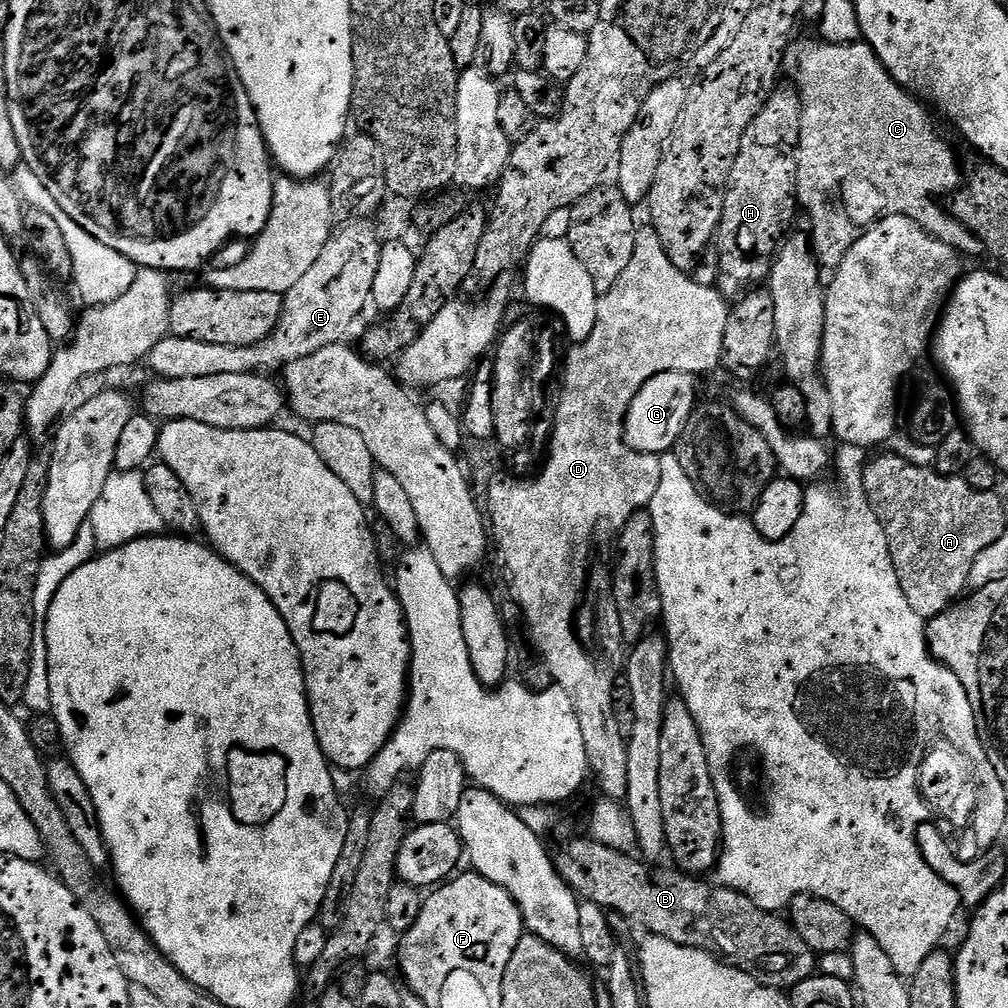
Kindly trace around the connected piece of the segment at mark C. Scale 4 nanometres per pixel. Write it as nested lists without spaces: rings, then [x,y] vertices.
[[[819,39],[789,43],[786,53],[787,67],[796,71],[795,87],[800,93],[803,109],[800,122],[800,147],[796,150],[796,199],[799,207],[808,212],[813,226],[810,243],[813,256],[821,271],[831,274],[842,264],[854,238],[841,238],[836,227],[829,222],[828,194],[824,189],[840,184],[847,216],[858,228],[866,228],[881,219],[885,212],[908,216],[934,238],[946,242],[955,252],[965,257],[981,255],[984,247],[980,239],[958,218],[946,210],[936,199],[955,193],[962,175],[956,169],[956,152],[936,133],[936,124],[929,109],[911,92],[905,92],[868,44],[826,44]]]

